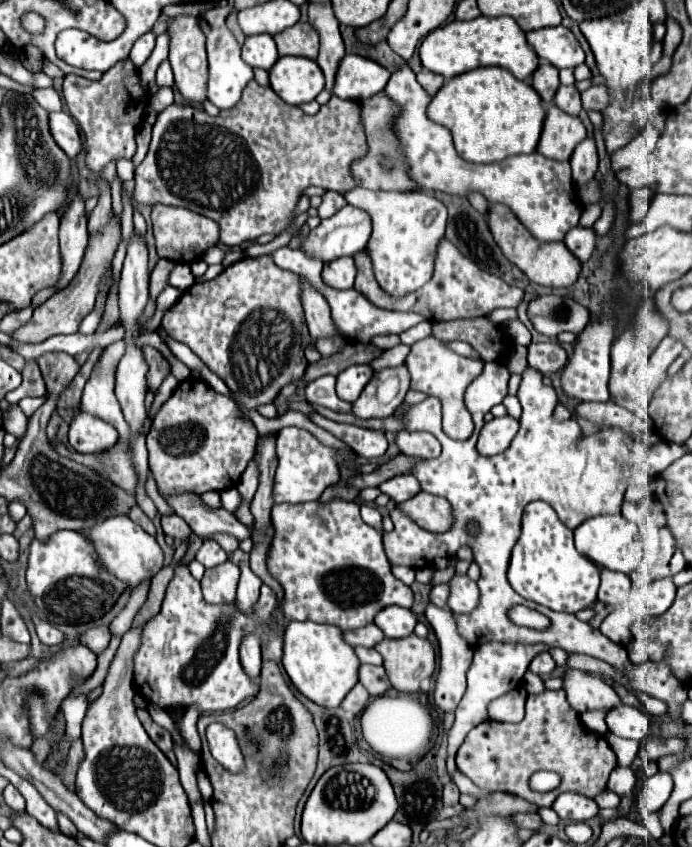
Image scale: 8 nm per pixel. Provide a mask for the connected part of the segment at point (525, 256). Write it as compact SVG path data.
M490 205L488 225L490 225L490 231L492 231L498 247L506 255L506 259L510 259L520 271L524 271L524 275L530 281L534 281L538 285L544 285L544 287L570 287L578 281L580 261L570 253L570 249L564 243L542 243L540 245L522 227L522 223L508 211L508 207Z

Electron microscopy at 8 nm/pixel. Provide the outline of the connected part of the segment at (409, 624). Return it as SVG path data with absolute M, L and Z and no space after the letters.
M390 605L390 607L384 607L374 617L374 623L382 629L384 637L400 639L400 637L412 635L414 625L416 625L416 615L410 609L402 609L398 605Z

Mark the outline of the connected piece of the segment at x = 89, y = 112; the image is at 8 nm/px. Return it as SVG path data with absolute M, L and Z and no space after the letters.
M130 59L118 61L110 71L102 75L100 81L90 81L78 75L66 75L64 79L64 99L70 109L70 115L78 121L80 129L86 135L86 163L96 177L102 175L102 169L120 157L132 159L136 153L136 129L144 117L148 97L140 87L138 69Z

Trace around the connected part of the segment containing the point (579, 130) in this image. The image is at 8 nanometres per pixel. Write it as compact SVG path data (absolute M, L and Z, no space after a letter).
M554 103L548 105L542 135L538 143L538 153L556 159L556 161L568 161L574 147L586 137L586 129L582 121L574 115L566 115Z

